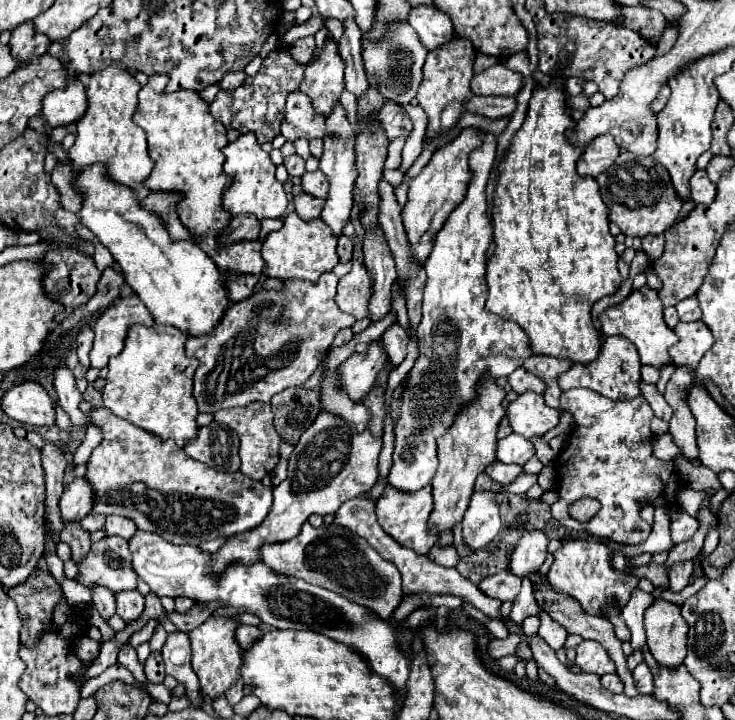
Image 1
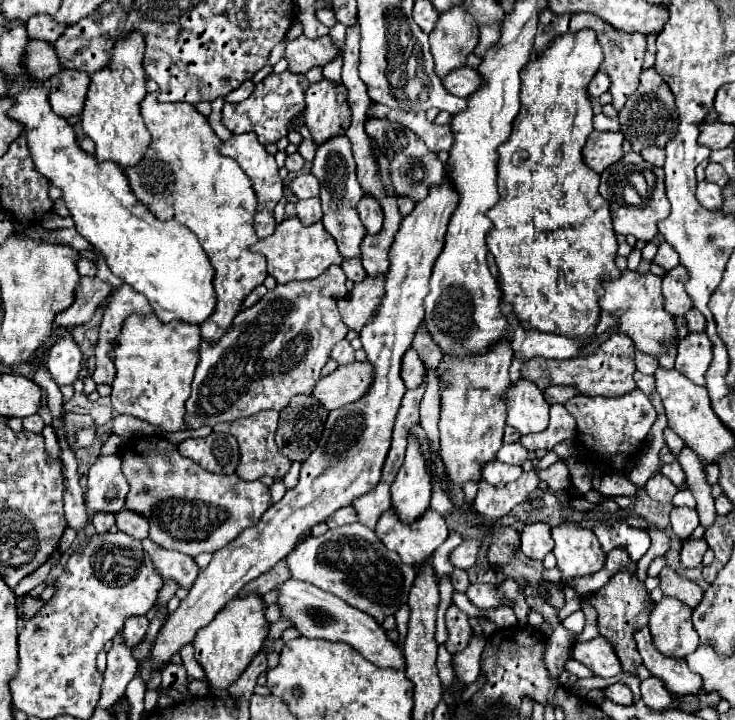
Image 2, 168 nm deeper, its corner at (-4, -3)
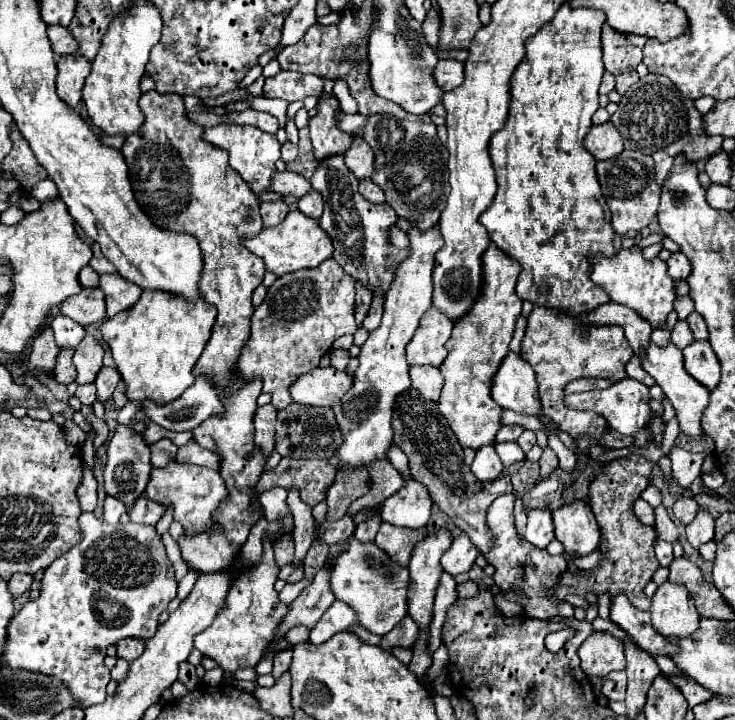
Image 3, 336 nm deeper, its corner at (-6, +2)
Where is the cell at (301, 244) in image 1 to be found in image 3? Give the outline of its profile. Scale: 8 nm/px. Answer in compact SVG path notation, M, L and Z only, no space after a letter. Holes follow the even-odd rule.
M298 210L288 212L288 216L284 218L282 224L272 226L272 228L264 228L258 236L254 236L250 240L242 240L242 244L252 254L260 256L264 260L264 264L266 264L266 270L274 272L276 276L284 276L288 272L296 272L296 270L302 270L302 268L320 266L326 258L330 258L334 254L332 240L320 228L320 222L314 220L314 218L304 216Z

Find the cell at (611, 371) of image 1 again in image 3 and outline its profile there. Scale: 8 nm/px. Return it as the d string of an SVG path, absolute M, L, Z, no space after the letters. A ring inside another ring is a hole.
M534 306L528 316L526 334L522 340L520 356L532 364L544 416L548 416L558 430L570 434L572 438L590 436L592 440L600 439L606 432L607 422L602 416L592 411L572 410L564 406L564 386L576 378L606 378L606 380L624 380L626 362L634 356L622 328L616 326L580 326L578 318L554 312L552 308Z

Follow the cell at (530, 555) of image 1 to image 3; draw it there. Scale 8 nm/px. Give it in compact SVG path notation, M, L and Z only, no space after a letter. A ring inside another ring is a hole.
M530 510L526 540L536 548L546 548L554 540L554 526L550 510Z

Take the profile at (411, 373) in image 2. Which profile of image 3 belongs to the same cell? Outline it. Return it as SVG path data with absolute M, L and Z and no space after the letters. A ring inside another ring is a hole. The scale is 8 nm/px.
M410 366L410 380L412 388L416 388L424 398L438 400L442 390L442 374L438 368L426 368L426 366Z

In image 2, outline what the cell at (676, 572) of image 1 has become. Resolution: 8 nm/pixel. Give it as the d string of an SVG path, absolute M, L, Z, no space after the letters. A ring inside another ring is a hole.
M686 539L684 541L684 547L682 547L682 553L680 553L680 559L682 559L682 565L684 567L696 567L702 563L702 557L708 549L708 543L704 539Z

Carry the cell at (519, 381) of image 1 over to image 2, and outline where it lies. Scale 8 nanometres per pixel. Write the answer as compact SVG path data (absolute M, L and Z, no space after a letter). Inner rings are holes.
M548 387L546 391L544 391L544 397L546 397L546 401L550 403L550 405L554 405L554 403L566 403L568 399L572 399L572 397L576 397L576 395L580 395L574 387Z

